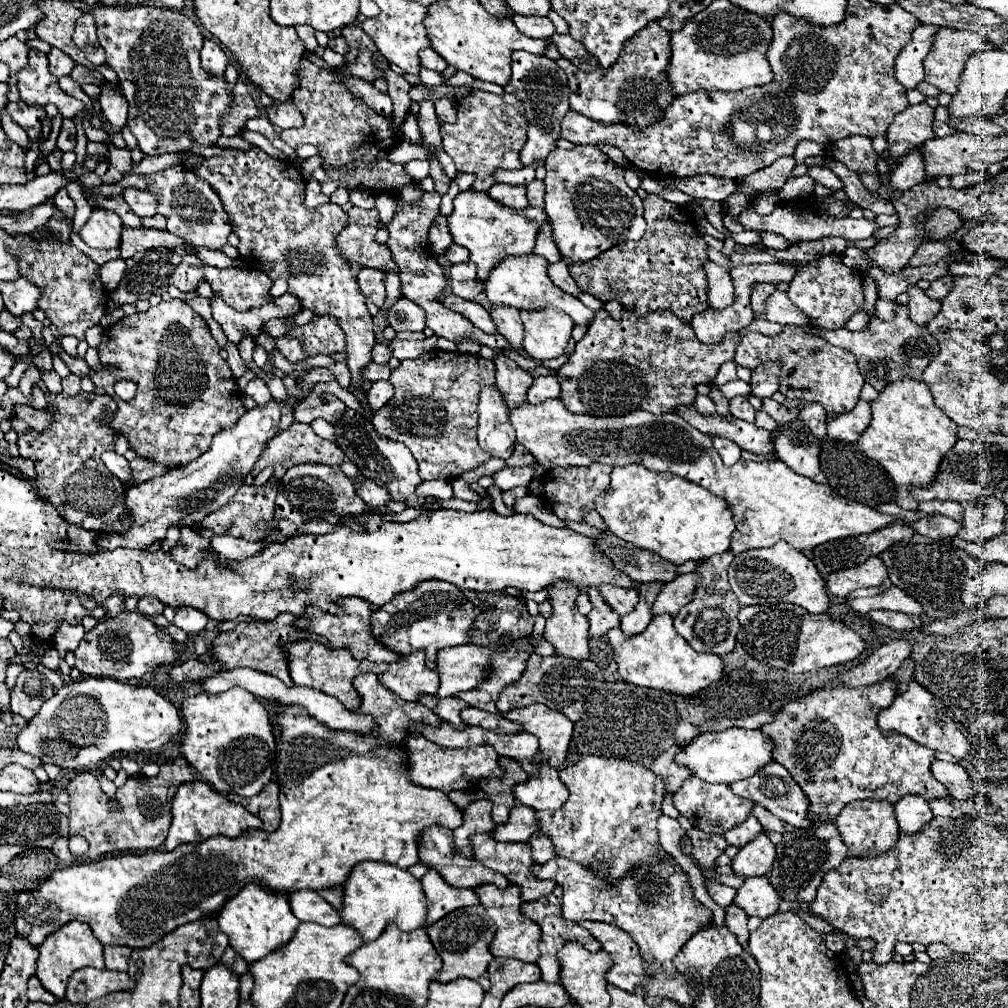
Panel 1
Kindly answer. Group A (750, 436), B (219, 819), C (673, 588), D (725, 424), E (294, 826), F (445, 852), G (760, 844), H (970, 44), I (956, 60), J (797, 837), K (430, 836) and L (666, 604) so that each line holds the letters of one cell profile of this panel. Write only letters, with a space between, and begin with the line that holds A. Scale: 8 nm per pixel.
A D
B
C L
E
F K
G
H I
J

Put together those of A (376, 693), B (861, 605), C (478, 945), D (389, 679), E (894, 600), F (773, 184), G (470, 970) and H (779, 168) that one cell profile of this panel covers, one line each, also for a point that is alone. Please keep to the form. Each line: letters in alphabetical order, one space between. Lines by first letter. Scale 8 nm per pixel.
A
B E
C G
D
F H

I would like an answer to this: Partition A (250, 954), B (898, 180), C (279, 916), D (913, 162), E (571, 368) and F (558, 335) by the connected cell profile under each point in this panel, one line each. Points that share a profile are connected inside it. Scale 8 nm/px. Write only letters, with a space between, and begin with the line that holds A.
A C
B D
E
F

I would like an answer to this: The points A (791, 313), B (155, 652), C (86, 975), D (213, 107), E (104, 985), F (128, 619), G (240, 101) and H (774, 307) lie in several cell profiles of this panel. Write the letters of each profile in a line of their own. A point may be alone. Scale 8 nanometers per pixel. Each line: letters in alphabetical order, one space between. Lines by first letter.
A H
B F
C E
D
G

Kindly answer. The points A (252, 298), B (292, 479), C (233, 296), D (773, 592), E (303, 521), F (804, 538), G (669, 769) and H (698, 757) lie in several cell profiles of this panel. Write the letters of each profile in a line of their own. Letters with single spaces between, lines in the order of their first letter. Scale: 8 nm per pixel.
A C
B E
D
F
G
H

